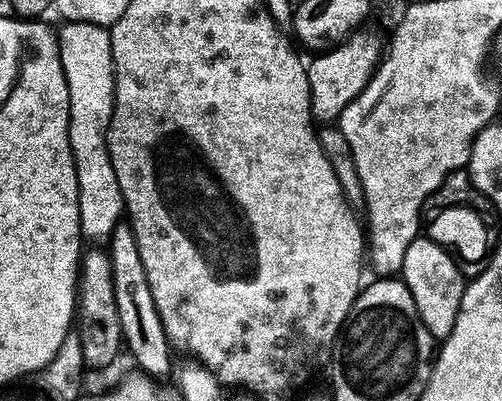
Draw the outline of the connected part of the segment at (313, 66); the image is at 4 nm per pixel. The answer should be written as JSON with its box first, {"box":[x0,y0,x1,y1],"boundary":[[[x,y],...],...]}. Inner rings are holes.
{"box":[307,34,382,125],"boundary":[[[354,34],[343,44],[317,55],[320,56],[317,60],[307,61],[312,118],[321,125],[339,121],[342,110],[346,110],[346,106],[350,106],[350,102],[354,102],[354,98],[358,98],[362,89],[371,82],[372,74],[382,59],[381,49],[376,49],[375,42],[360,35]]]}

